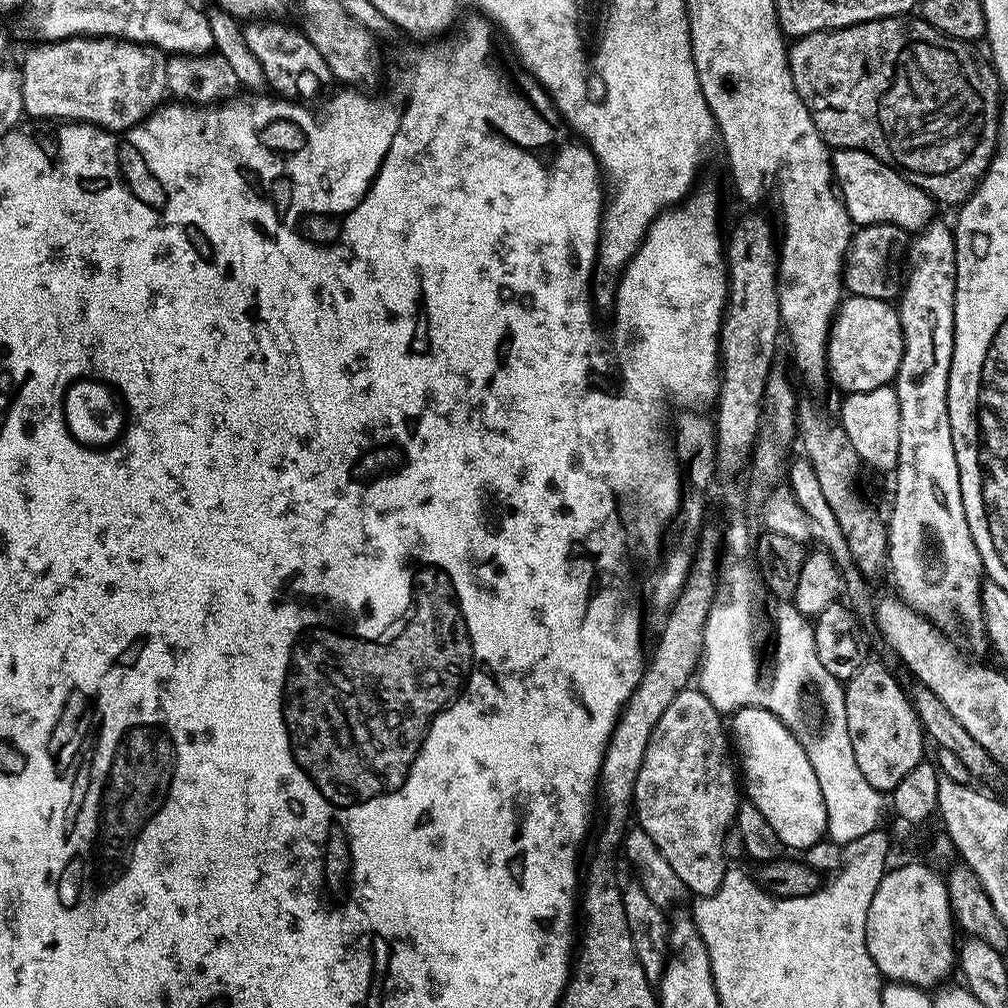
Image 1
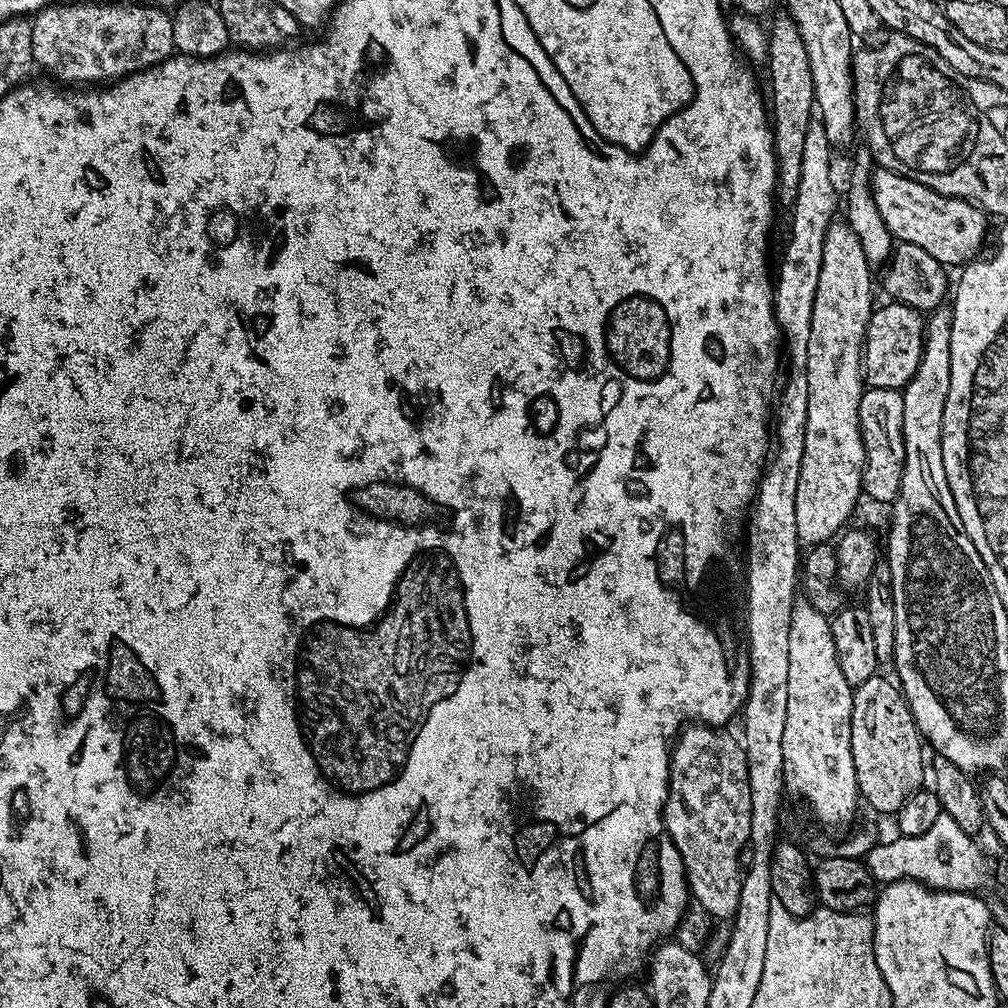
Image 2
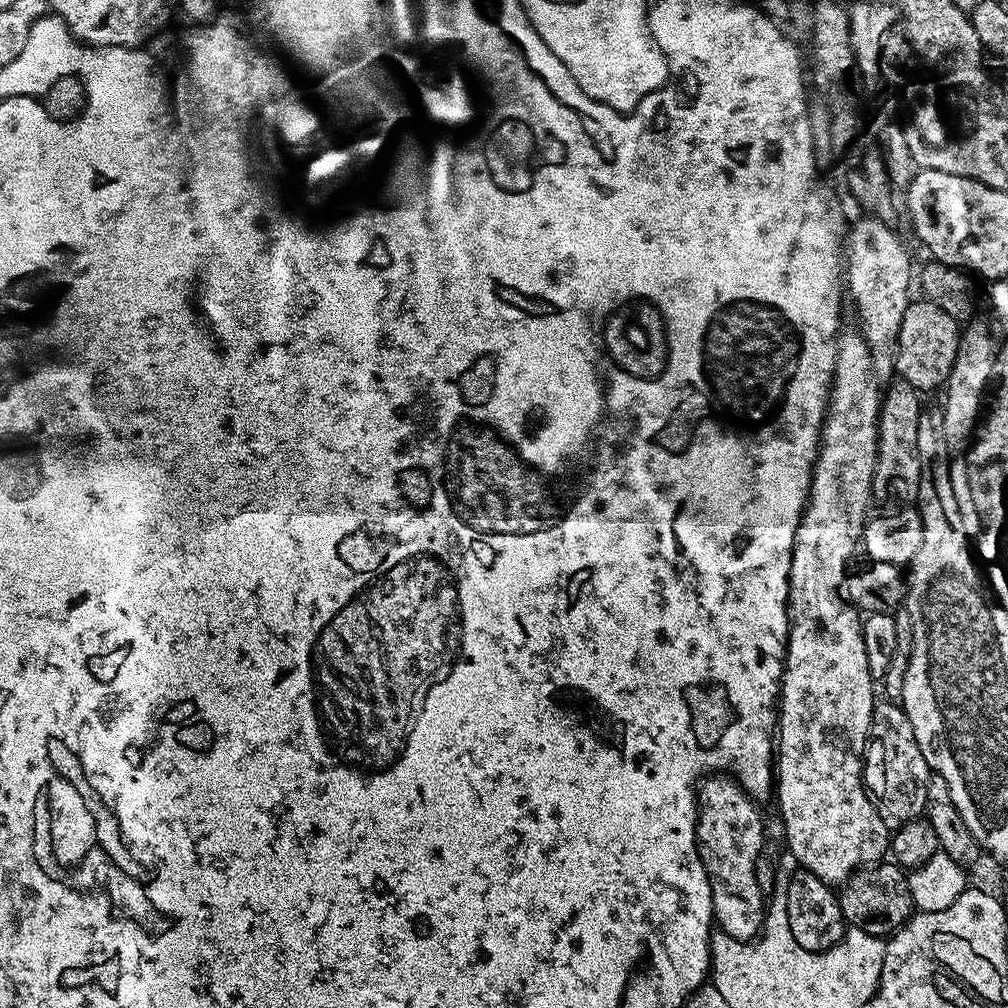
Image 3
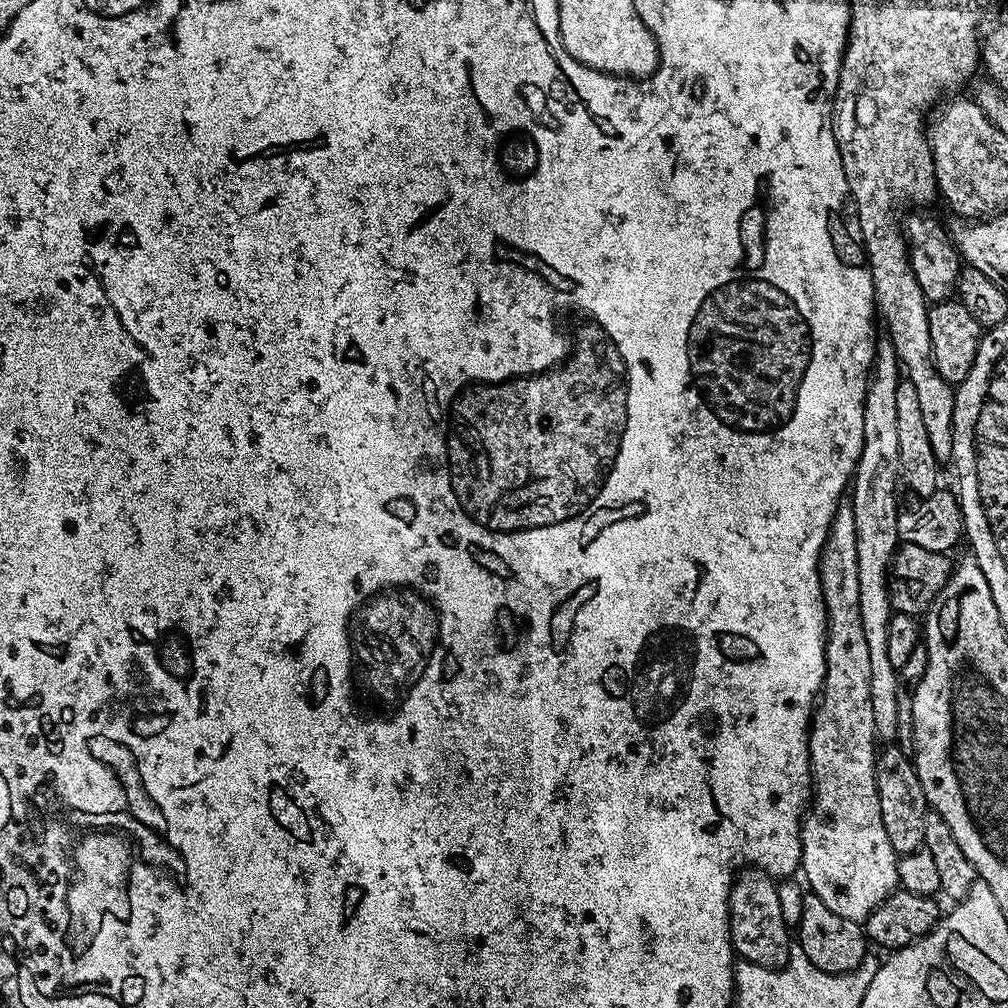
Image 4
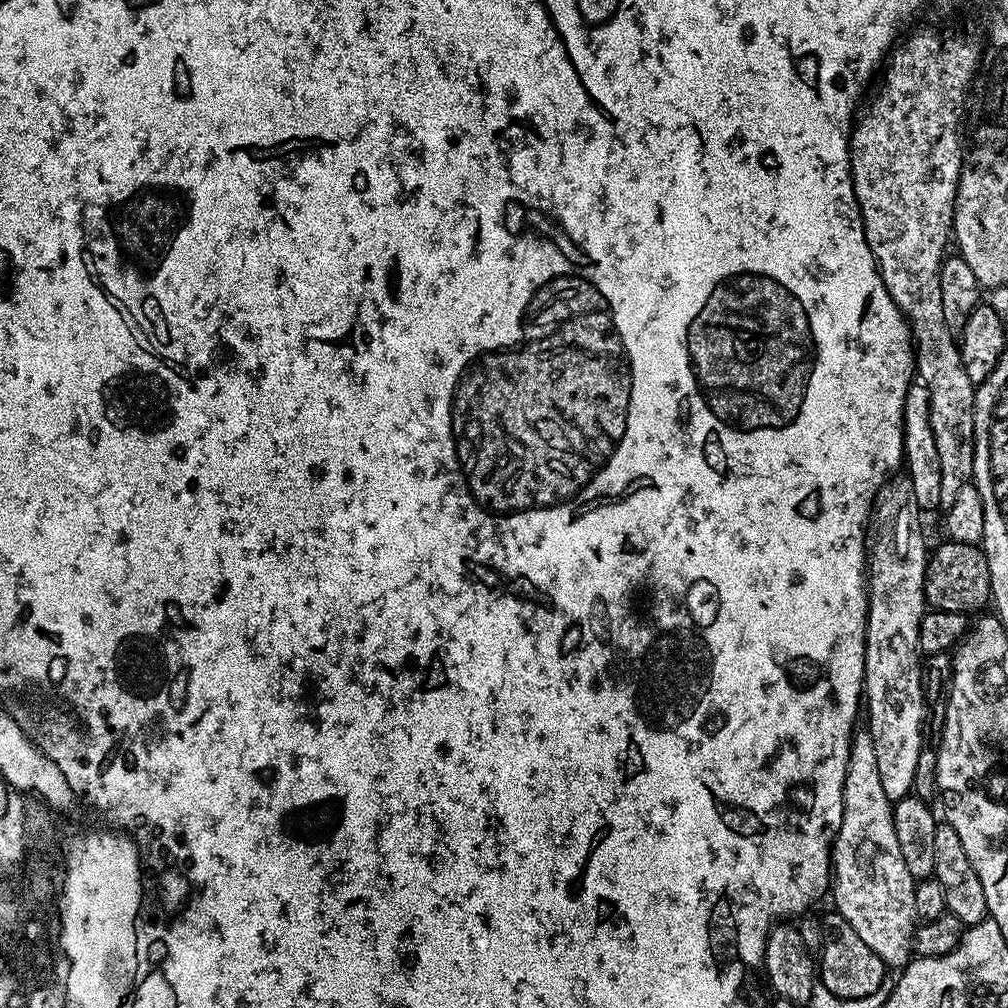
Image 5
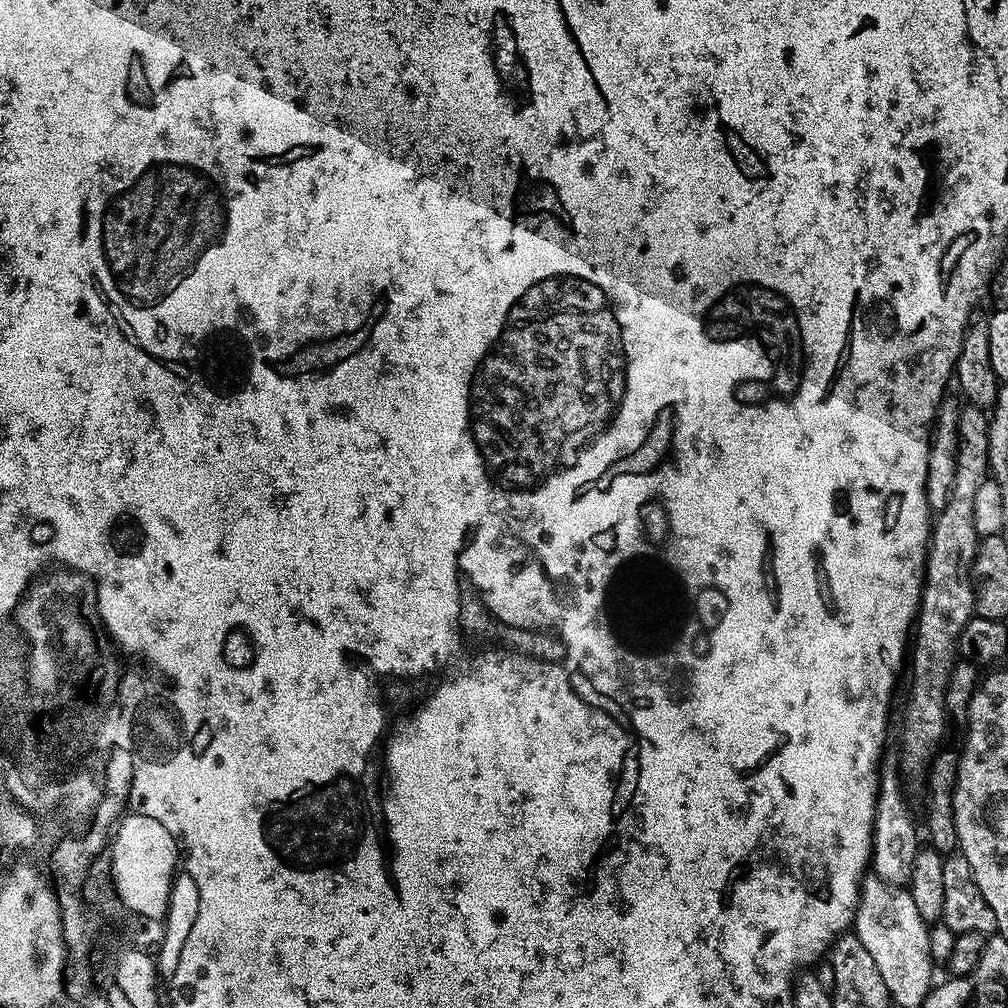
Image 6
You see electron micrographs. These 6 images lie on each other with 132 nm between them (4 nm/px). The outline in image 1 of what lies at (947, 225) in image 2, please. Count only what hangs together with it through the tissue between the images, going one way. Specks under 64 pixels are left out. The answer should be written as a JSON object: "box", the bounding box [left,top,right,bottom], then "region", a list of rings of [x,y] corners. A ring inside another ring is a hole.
{"box":[831,148,932,234],"region":[[[838,148],[831,157],[832,179],[853,225],[893,224],[904,229],[905,233],[915,234],[932,223],[932,197],[886,162],[874,158],[874,154],[863,152],[860,148]]]}

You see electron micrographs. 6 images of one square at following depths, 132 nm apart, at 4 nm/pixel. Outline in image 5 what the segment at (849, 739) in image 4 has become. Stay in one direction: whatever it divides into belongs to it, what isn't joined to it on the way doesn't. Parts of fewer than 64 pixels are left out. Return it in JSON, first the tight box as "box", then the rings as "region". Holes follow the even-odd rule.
{"box":[830,730,918,969],"region":[[[860,730],[853,735],[852,749],[850,750],[850,758],[848,759],[848,769],[846,770],[846,782],[844,783],[844,813],[842,814],[842,826],[836,835],[836,841],[832,843],[832,883],[830,885],[830,900],[833,900],[835,911],[842,914],[842,918],[846,918],[846,922],[850,922],[850,926],[854,926],[854,930],[860,937],[862,942],[866,942],[866,946],[870,946],[870,950],[874,950],[874,954],[878,954],[878,958],[883,960],[889,969],[903,969],[904,965],[914,956],[914,937],[918,927],[918,917],[914,910],[914,890],[917,881],[913,880],[910,870],[906,870],[906,862],[902,858],[902,853],[898,851],[898,834],[894,834],[894,818],[892,817],[893,801],[888,799],[886,790],[882,790],[882,777],[878,774],[878,758],[874,755],[874,742],[872,735],[866,730]]]}

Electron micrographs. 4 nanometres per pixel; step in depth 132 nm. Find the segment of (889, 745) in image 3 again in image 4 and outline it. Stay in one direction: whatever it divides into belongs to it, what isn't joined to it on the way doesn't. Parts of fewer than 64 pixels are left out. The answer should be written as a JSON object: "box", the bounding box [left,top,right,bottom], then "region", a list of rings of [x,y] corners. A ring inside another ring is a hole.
{"box":[876,746,930,856],"region":[[[896,746],[881,747],[876,757],[878,802],[882,810],[882,826],[886,826],[886,838],[890,838],[890,846],[894,846],[897,854],[905,856],[924,847],[924,827],[930,809],[913,757],[892,747]]]}

